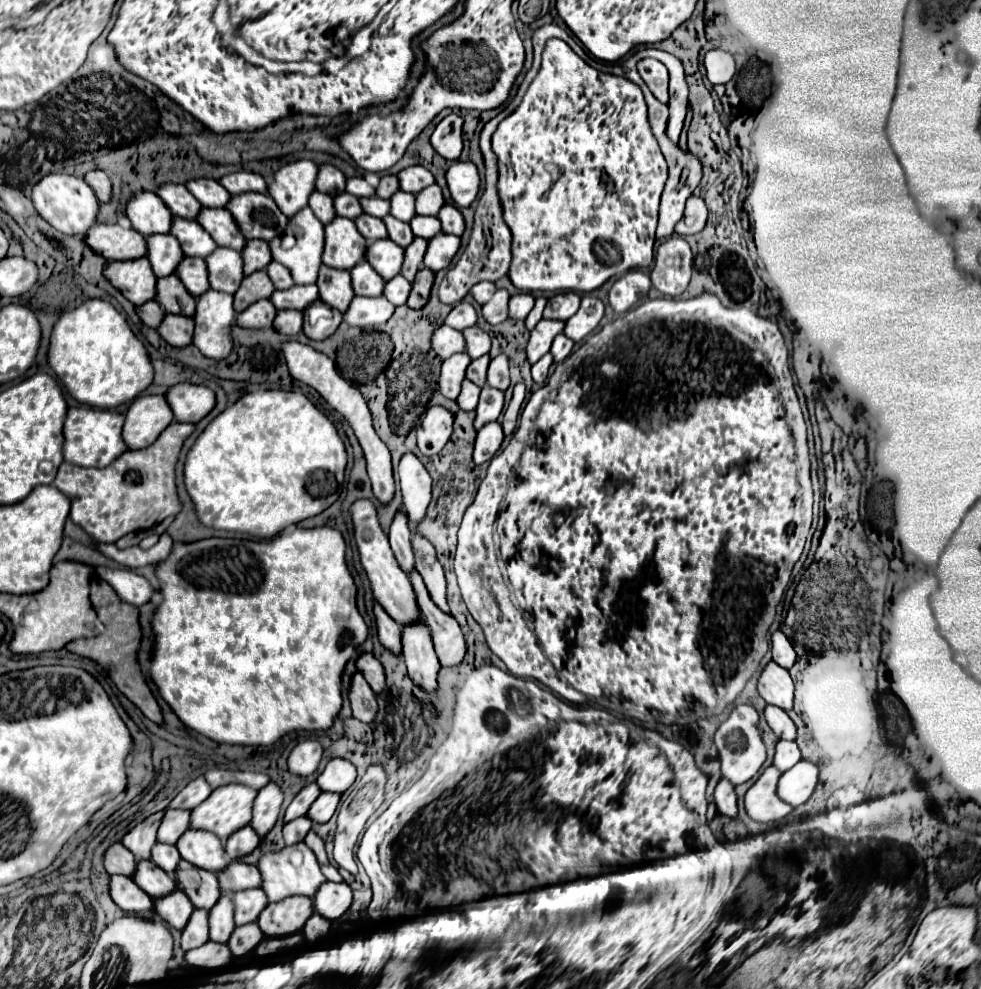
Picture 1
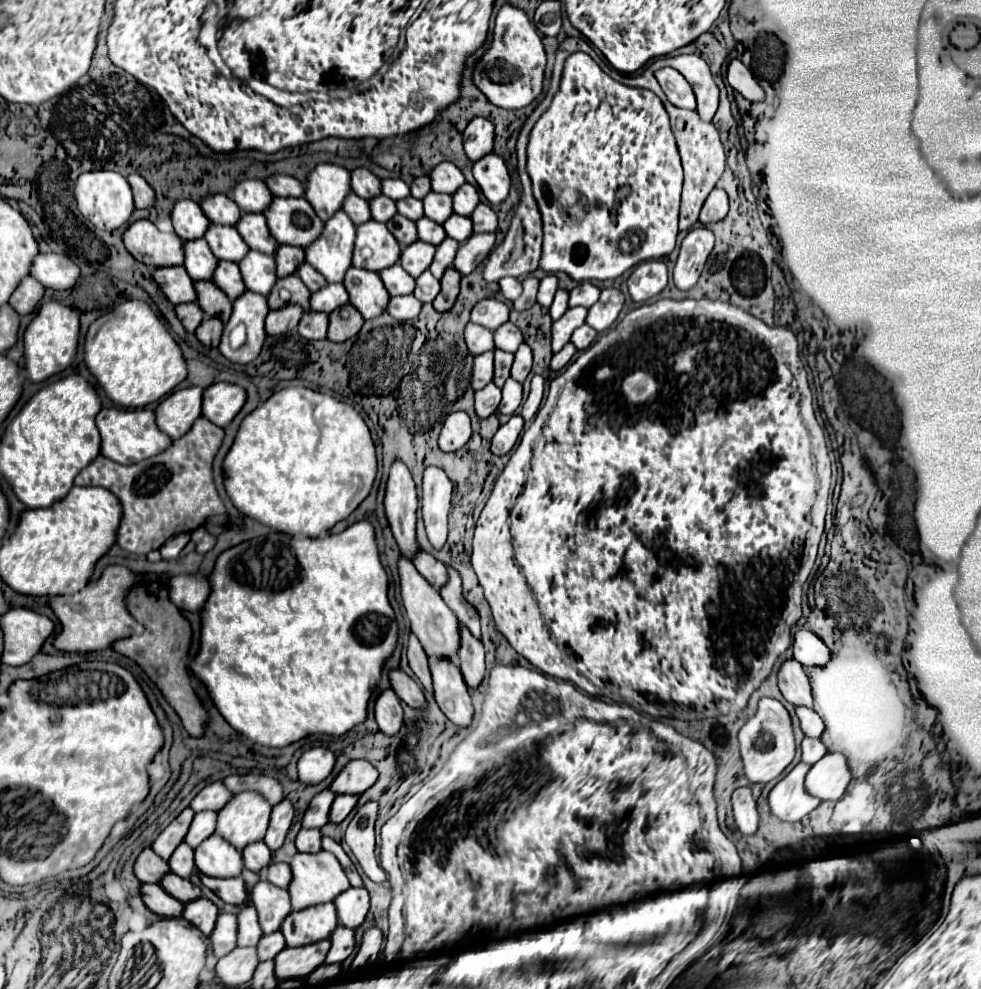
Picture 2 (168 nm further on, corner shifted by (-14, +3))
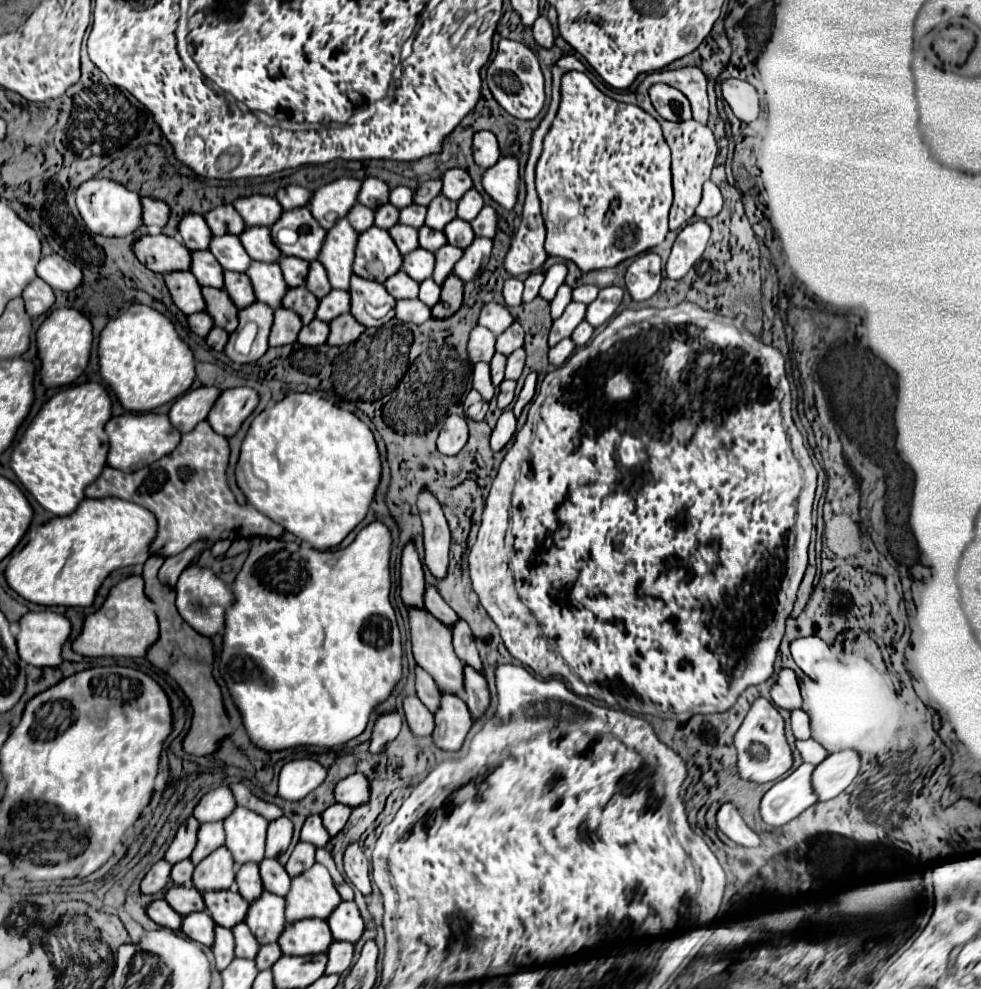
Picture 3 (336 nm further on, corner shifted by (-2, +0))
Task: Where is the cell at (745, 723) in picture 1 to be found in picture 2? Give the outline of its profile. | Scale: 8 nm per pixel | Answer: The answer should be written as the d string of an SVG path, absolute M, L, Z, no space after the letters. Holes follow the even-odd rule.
M762 698L758 702L758 712L750 718L744 728L740 730L740 752L744 760L744 772L750 782L770 782L778 778L786 766L794 760L796 744L794 744L794 730L788 710L776 698Z

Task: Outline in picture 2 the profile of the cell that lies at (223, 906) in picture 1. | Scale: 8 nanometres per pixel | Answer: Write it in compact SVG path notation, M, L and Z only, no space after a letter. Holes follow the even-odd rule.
M246 904L238 912L238 946L256 946L264 936L258 916L252 904Z

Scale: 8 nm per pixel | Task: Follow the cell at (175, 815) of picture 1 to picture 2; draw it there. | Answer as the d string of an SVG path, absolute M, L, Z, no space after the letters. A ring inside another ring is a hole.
M198 812L194 816L194 822L190 824L190 834L186 836L186 844L192 848L198 848L208 836L216 832L216 812Z

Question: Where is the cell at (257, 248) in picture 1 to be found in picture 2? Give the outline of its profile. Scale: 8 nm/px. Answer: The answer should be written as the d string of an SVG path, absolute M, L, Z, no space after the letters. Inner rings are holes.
M278 246L276 250L276 264L278 264L278 278L286 278L296 272L300 264L304 264L304 248L298 246Z

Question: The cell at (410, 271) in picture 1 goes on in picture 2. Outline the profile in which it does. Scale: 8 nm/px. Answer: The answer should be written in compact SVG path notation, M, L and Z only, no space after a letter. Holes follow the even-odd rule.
M446 238L446 240L442 242L442 246L436 248L436 256L434 256L434 262L432 262L432 266L430 266L430 272L432 272L438 280L442 278L442 274L444 274L446 268L454 266L454 258L456 258L458 248L460 248L460 244L458 244L456 240L452 240L452 238Z

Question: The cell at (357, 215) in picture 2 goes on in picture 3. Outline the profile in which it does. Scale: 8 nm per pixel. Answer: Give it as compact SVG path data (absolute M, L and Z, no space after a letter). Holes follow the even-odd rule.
M356 203L354 209L350 209L350 213L346 215L346 219L350 221L350 225L358 233L362 233L362 231L366 231L374 223L374 211L370 207L364 207L364 205L358 205Z

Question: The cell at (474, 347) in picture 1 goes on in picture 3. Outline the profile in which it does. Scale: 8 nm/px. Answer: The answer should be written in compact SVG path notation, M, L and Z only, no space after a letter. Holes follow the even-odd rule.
M514 321L504 333L500 333L496 337L496 351L508 357L512 351L522 347L522 343L524 343L524 331L522 331L520 323Z

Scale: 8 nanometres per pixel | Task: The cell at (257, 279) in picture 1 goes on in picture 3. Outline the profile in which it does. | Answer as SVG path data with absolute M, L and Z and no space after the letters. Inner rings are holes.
M306 287L286 289L286 295L282 299L282 307L296 311L304 325L308 325L314 319L316 305L318 305L318 299Z

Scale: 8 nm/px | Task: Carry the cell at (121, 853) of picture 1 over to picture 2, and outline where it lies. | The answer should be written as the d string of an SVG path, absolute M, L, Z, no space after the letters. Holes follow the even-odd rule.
M144 850L134 866L134 874L140 882L148 884L160 884L162 878L170 872L170 866L166 860L162 860L154 850Z

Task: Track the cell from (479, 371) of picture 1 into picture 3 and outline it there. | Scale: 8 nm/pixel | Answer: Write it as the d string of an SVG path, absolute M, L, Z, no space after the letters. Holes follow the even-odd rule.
M496 353L490 361L490 373L492 373L492 381L494 381L494 387L498 387L504 379L504 367L506 367L506 357Z

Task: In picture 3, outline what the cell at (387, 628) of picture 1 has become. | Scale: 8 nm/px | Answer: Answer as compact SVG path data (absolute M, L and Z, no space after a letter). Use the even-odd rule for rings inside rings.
M414 667L414 683L416 683L416 697L434 713L438 709L440 703L440 689L434 683L434 679L422 669L422 667Z

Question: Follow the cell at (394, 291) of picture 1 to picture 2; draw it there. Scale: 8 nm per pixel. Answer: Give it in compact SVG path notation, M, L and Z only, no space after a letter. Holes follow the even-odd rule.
M426 270L426 274L422 274L420 278L416 278L416 290L414 296L422 302L432 302L440 292L440 280L436 280L430 270Z

